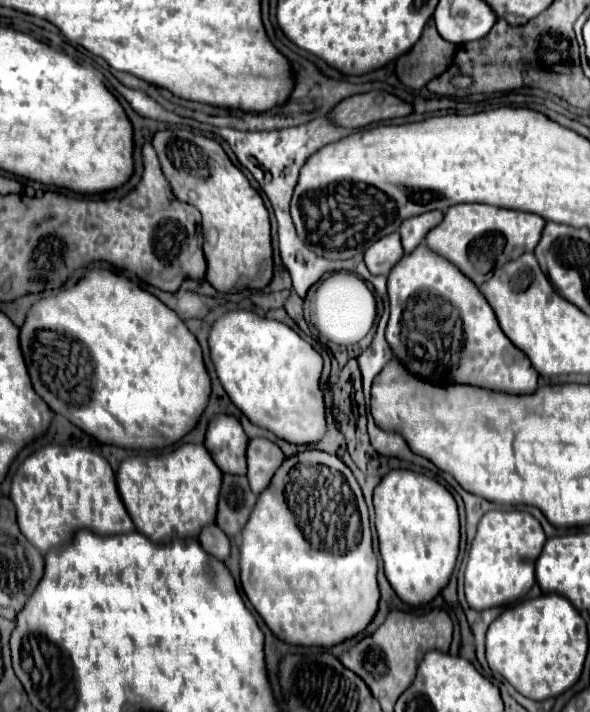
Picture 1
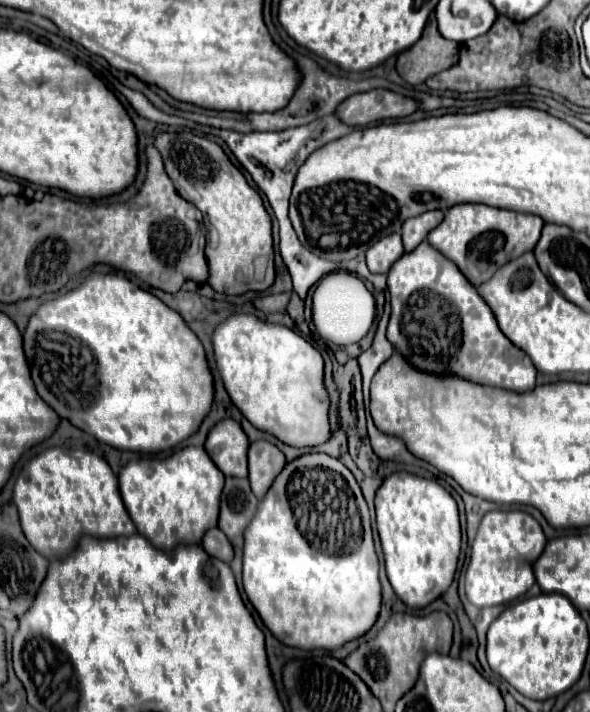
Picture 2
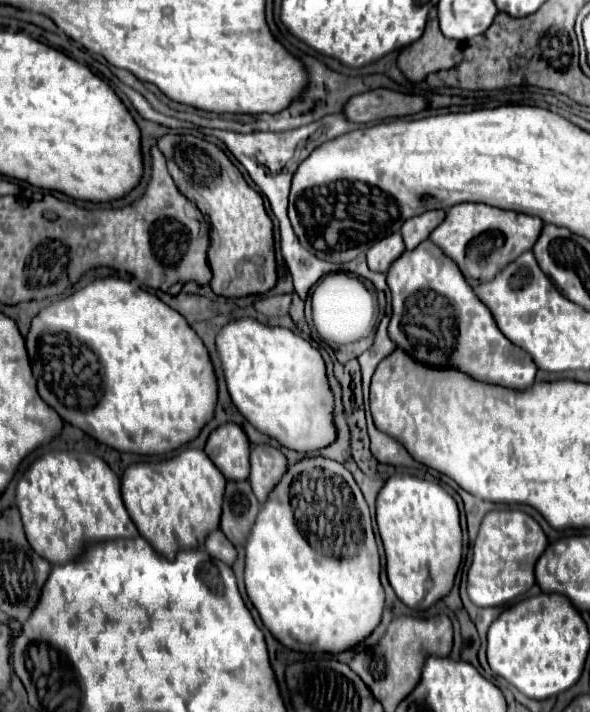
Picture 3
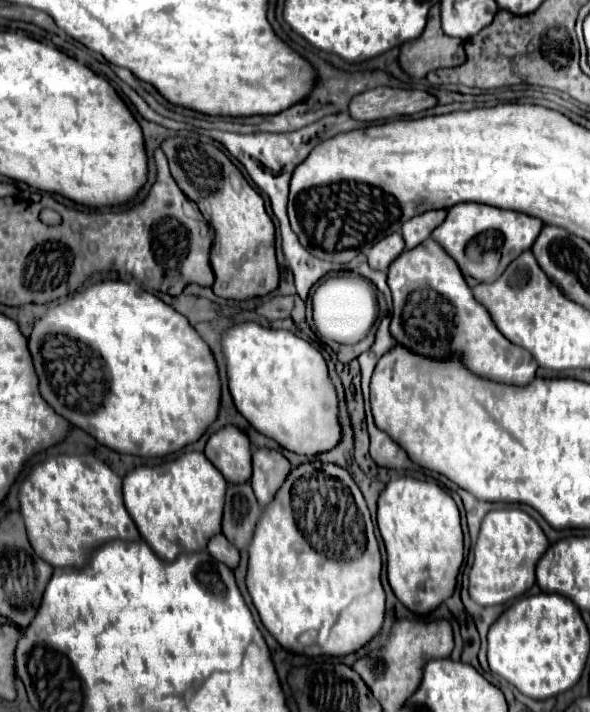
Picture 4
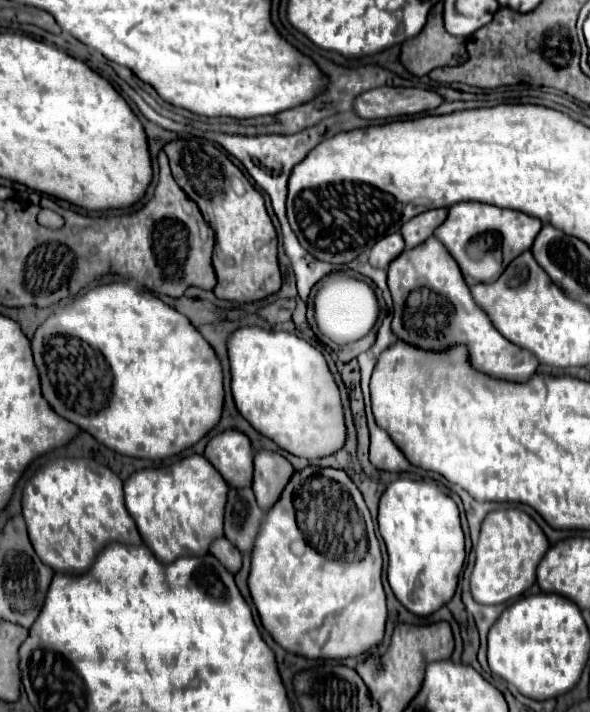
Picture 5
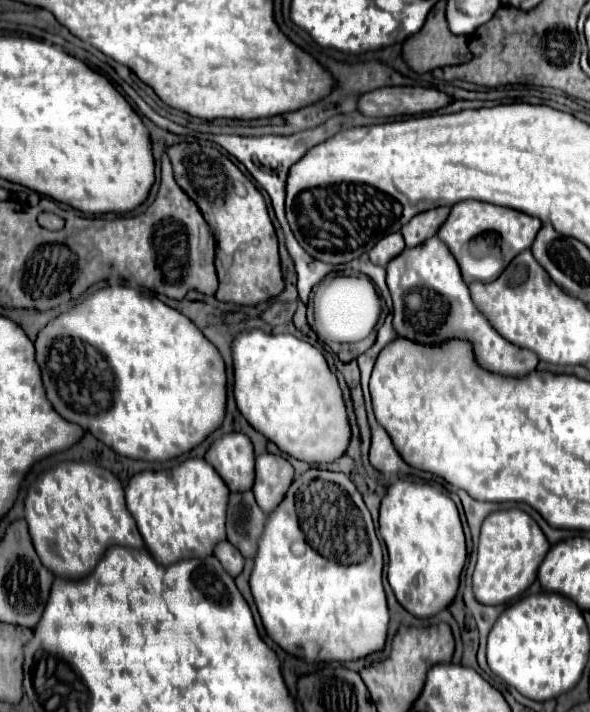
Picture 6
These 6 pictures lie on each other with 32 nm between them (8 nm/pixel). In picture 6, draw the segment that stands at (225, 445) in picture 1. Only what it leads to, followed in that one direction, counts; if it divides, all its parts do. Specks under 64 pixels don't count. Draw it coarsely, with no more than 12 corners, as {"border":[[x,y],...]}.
{"border":[[242,432],[214,440],[204,456],[230,490],[254,480],[252,442]]}

